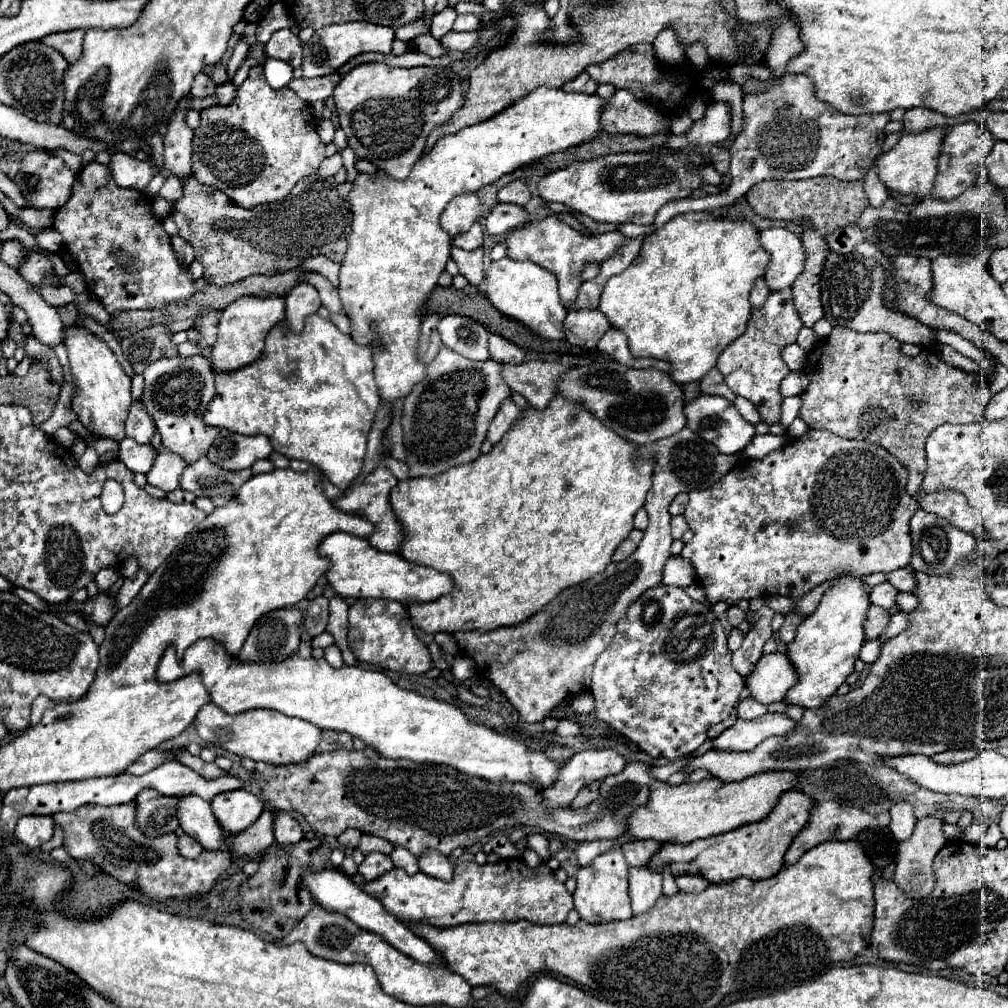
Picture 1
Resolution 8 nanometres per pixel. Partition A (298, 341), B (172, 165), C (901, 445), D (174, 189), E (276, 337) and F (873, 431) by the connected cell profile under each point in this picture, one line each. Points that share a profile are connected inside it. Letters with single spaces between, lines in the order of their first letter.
A E
B
C F
D

